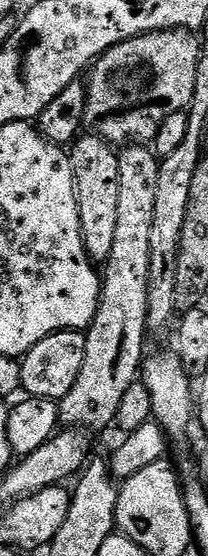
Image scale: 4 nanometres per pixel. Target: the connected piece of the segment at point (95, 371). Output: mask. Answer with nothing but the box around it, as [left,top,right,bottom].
[59,144,161,432]

